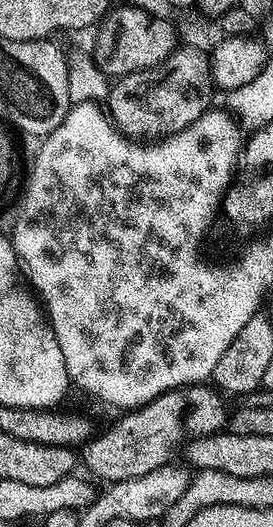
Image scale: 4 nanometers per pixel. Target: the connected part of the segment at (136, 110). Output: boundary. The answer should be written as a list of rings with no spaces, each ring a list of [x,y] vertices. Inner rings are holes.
[[[178,47],[173,53],[166,56],[159,65],[154,65],[150,69],[141,69],[135,73],[129,73],[127,77],[119,77],[113,82],[114,90],[110,93],[110,105],[108,104],[108,113],[115,125],[122,130],[127,136],[135,139],[161,139],[170,136],[171,133],[179,133],[182,129],[188,128],[196,119],[200,119],[211,108],[210,100],[216,94],[216,86],[214,83],[214,74],[210,71],[210,57],[207,50],[202,47]]]

